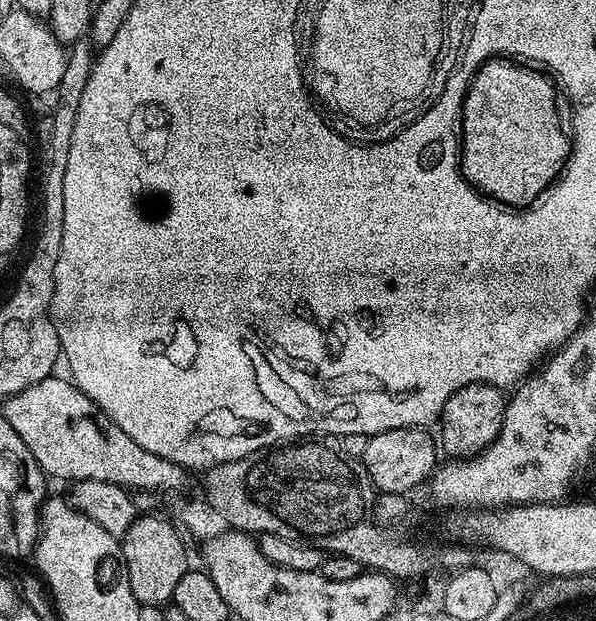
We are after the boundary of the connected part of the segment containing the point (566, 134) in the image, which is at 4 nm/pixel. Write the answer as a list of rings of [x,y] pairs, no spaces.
[[[489,51],[489,55],[469,71],[465,91],[461,91],[461,107],[457,107],[457,179],[461,179],[461,183],[465,183],[481,203],[489,203],[489,211],[513,211],[513,215],[525,215],[525,211],[533,211],[533,207],[541,203],[541,195],[549,195],[549,191],[557,191],[557,187],[565,183],[573,155],[577,155],[577,99],[573,99],[573,91],[565,87],[561,71],[553,71],[553,67],[549,67],[549,63],[541,63],[541,59],[517,55],[517,51]]]

